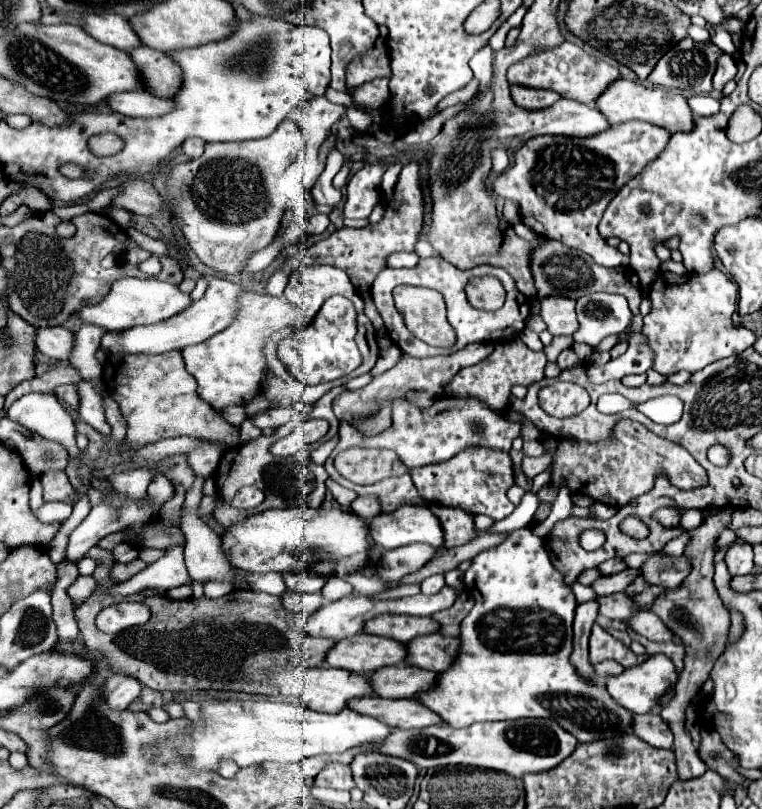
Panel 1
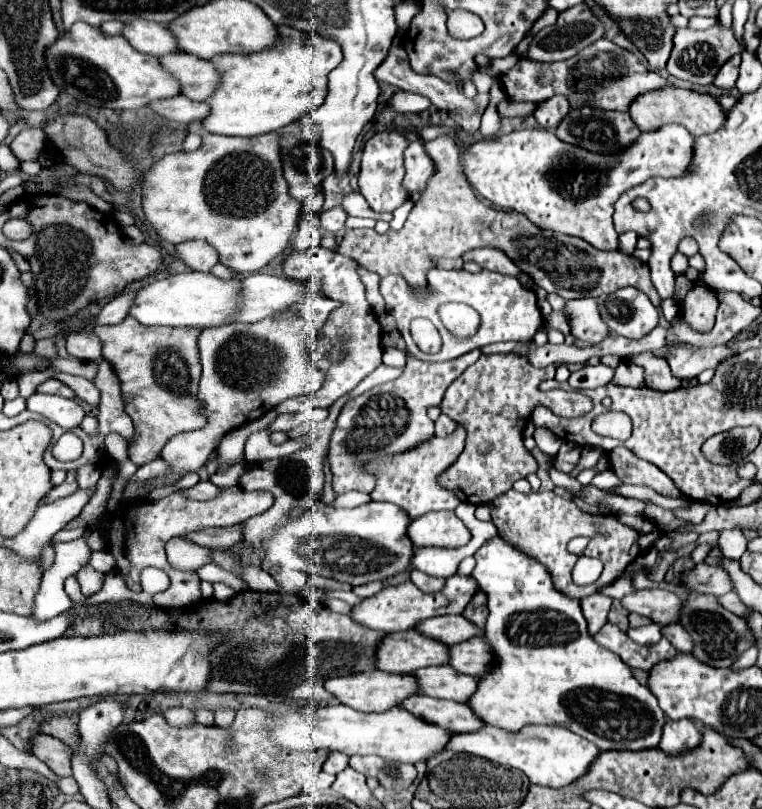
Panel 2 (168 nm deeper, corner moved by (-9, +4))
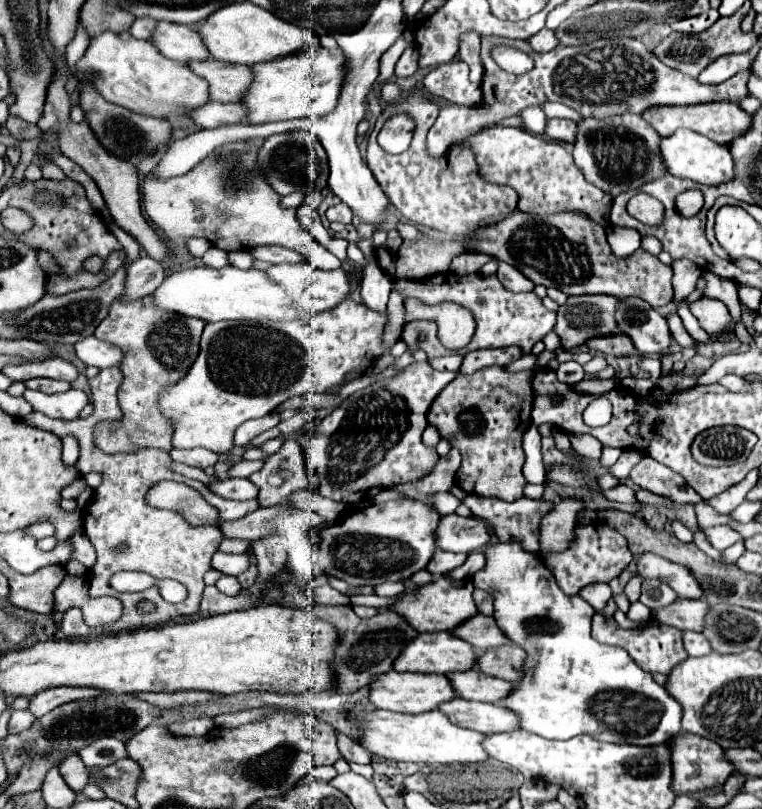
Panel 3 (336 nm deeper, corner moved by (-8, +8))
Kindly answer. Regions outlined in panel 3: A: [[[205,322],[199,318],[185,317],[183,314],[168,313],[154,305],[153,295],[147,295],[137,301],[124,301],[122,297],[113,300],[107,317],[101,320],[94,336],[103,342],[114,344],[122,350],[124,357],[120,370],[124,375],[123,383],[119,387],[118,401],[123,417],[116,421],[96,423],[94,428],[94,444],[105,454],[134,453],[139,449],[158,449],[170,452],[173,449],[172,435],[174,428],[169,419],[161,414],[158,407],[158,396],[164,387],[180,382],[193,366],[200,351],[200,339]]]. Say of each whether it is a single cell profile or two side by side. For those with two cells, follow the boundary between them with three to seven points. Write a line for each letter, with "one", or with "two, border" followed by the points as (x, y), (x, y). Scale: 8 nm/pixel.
A: one

